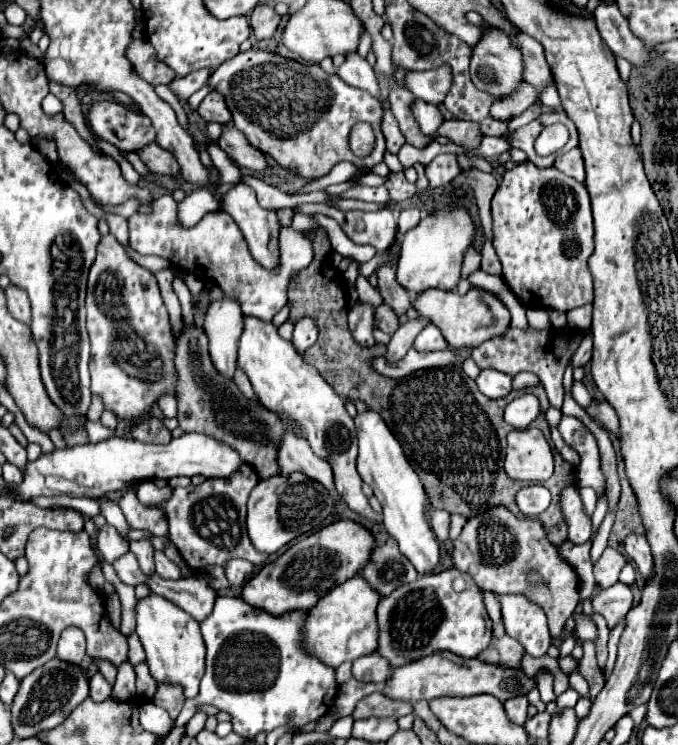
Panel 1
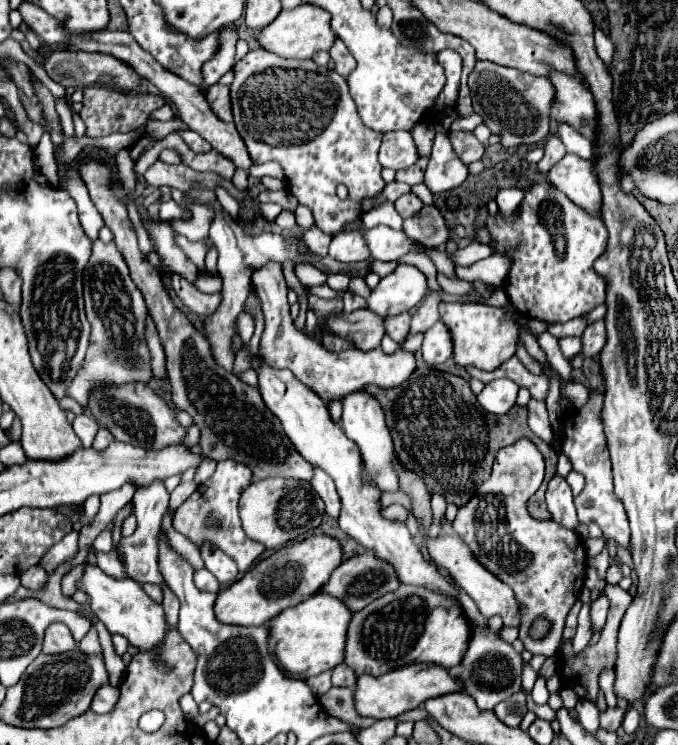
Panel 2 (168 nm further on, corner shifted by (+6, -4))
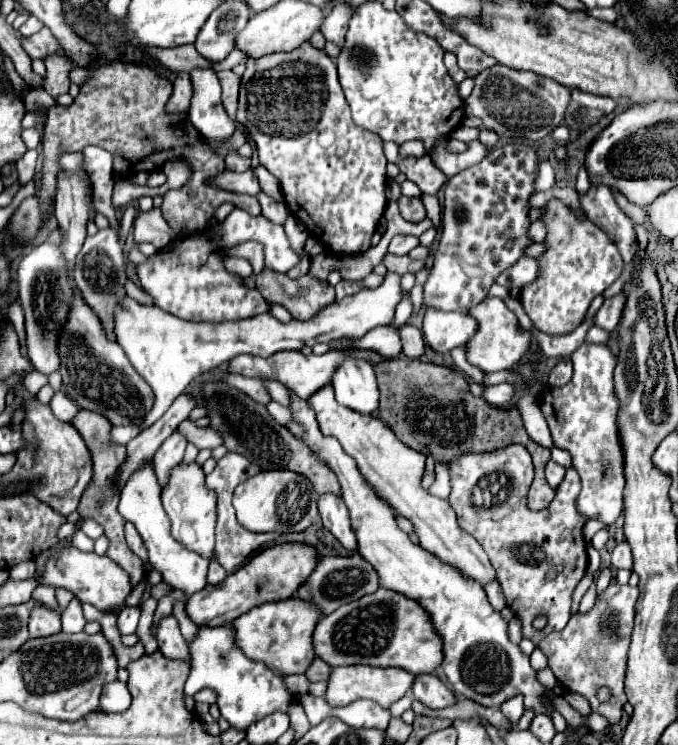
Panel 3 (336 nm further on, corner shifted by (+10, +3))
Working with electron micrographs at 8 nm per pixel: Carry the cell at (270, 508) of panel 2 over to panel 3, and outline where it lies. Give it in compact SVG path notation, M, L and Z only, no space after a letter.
M276 469L276 471L260 471L258 475L240 483L234 491L234 509L238 523L248 531L304 531L314 517L318 515L318 493L314 493L310 481L300 473Z

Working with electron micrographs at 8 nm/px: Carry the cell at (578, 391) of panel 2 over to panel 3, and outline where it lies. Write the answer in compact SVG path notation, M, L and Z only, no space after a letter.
M562 359L548 375L548 385L556 387L556 385L566 385L572 379L572 363L570 359Z

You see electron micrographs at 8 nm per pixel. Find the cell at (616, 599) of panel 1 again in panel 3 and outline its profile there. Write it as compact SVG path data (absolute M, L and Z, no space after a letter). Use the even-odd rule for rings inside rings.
M610 583L598 597L594 607L584 615L572 615L562 631L550 633L540 641L540 649L548 657L548 665L562 685L574 693L580 693L590 701L594 713L604 715L610 725L616 725L622 717L626 703L624 673L630 647L630 633L634 627L634 605L638 601L638 587ZM606 687L610 691L608 701L598 699L598 691Z

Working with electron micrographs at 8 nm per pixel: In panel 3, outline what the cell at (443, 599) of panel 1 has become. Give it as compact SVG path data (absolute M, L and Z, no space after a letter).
M378 589L320 617L312 635L312 645L316 657L330 667L362 663L372 667L398 667L422 675L434 673L442 663L442 641L426 611L416 601L388 589Z

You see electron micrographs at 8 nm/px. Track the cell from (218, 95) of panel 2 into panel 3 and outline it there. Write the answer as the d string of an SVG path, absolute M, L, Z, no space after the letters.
M218 71L218 81L222 85L222 103L230 119L236 119L236 107L238 107L238 89L242 77L232 71Z

